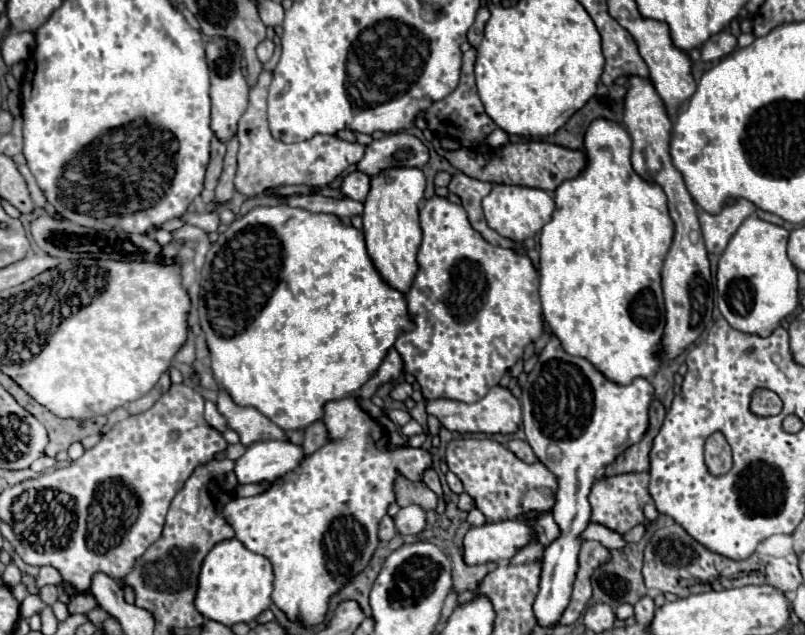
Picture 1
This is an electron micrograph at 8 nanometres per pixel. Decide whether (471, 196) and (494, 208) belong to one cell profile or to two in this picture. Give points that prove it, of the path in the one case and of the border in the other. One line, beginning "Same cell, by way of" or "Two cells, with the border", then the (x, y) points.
Two cells, with the border (494, 183), (491, 192), (482, 201), (484, 219), (487, 221), (488, 227), (492, 228), (492, 231), (497, 232), (497, 234), (514, 241), (523, 241)

